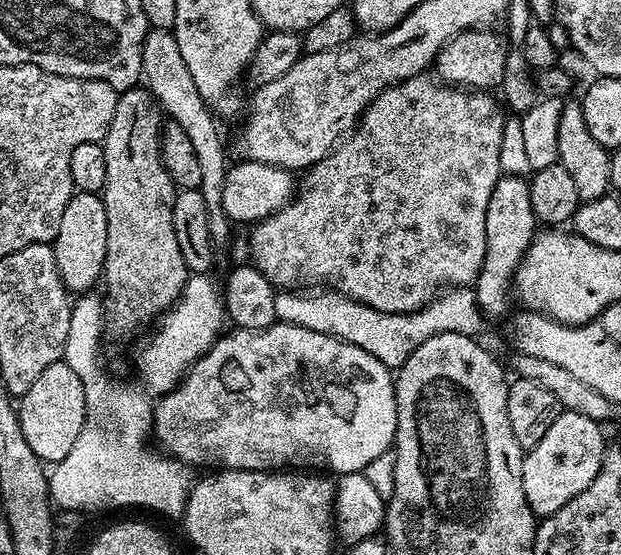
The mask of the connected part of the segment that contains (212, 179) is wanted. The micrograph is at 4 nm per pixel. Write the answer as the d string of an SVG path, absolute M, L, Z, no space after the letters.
M152 28L144 41L143 61L141 62L142 78L146 83L147 89L151 95L158 101L161 109L177 123L187 137L191 140L191 145L195 146L195 154L198 155L198 162L202 168L202 180L200 181L200 190L203 193L203 199L206 202L207 211L215 211L215 209L224 210L222 205L223 185L226 173L229 168L229 160L225 157L225 149L223 141L219 133L219 129L209 107L199 95L199 89L192 80L191 73L188 72L187 65L184 64L184 58L180 55L179 45L173 33L166 28Z

